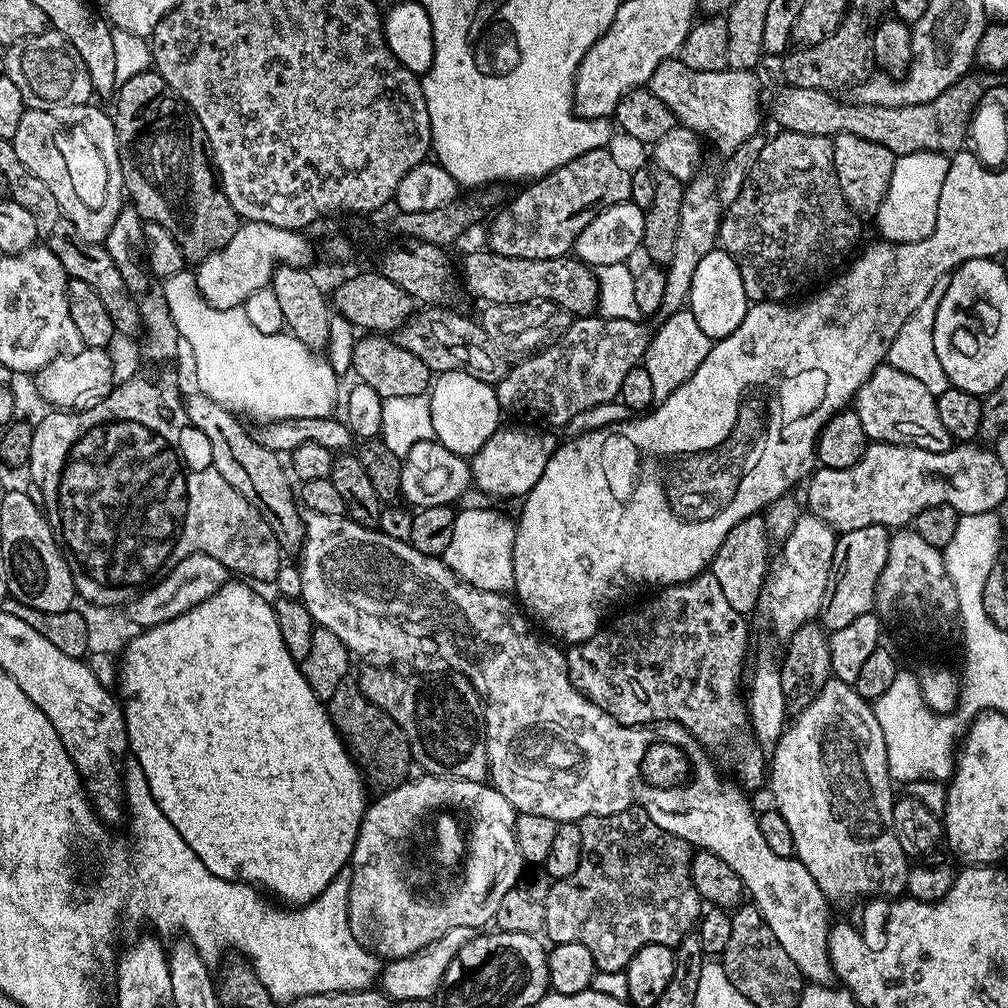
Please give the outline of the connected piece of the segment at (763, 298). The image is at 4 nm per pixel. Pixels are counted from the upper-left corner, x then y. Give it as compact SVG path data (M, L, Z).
M793 132L790 138L784 139L788 140L767 141L748 173L747 182L734 202L723 209L720 218L719 247L734 258L742 274L742 286L746 286L746 294L752 302L784 302L795 297L792 295L799 288L834 267L860 236L862 220L852 211L838 186L829 137Z

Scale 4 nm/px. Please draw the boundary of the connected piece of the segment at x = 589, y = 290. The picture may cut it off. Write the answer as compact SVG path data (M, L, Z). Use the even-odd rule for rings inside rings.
M491 250L472 252L464 260L464 284L468 292L491 304L528 304L548 300L570 312L573 317L591 316L597 311L599 282L589 265L577 260L575 255L527 260L506 258Z

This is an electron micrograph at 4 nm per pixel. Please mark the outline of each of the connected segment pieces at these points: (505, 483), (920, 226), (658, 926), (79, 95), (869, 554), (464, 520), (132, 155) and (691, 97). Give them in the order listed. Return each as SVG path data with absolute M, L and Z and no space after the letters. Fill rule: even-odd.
M512 422L512 425L501 426L496 433L470 457L472 484L480 492L488 496L501 496L504 500L523 498L542 478L542 470L546 470L546 462L555 454L558 447L557 433L545 430L540 426L529 426L524 422Z
M915 152L896 157L894 174L890 174L888 193L874 217L876 228L884 235L881 237L885 241L893 244L918 242L934 230L948 162L949 157L942 152Z
M629 810L627 812L615 812L609 816L583 816L579 823L582 830L582 862L578 862L578 870L570 874L570 878L565 880L553 880L549 883L548 893L544 895L544 909L546 910L546 922L544 923L544 932L549 936L552 944L565 944L566 942L578 942L590 950L594 958L597 969L601 973L616 972L623 973L627 968L630 958L642 950L642 946L657 944L658 946L670 946L675 949L684 940L684 935L691 933L697 927L698 921L702 915L702 901L698 890L692 881L692 857L693 849L682 837L673 834L671 831L664 832L660 824L655 824L644 812Z
M49 30L34 38L7 45L6 71L14 78L14 86L24 99L25 109L63 113L80 107L93 99L94 93L86 64L75 52L74 46L62 34Z
M877 524L861 526L858 530L839 533L825 598L821 602L818 615L819 623L828 632L842 630L842 626L854 622L854 618L873 611L876 602L878 578L886 566L889 539L889 529Z
M460 508L454 522L454 535L450 546L446 546L443 561L454 570L458 578L470 582L478 590L511 593L514 582L514 538L517 525L508 516L495 512L492 508Z
M155 70L136 74L125 84L119 85L115 100L116 112L112 116L112 125L118 142L124 191L137 216L141 221L153 220L165 228L174 237L174 242L178 242L185 261L199 262L222 250L226 242L234 238L242 221L220 188L202 122L198 122L192 109Z
M678 58L662 62L647 82L647 87L676 115L683 127L712 139L723 154L730 154L758 132L760 124L760 84L755 71L728 68L723 72L690 70Z

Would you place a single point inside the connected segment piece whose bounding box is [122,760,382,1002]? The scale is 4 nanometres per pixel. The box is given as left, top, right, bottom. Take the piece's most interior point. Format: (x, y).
(308, 950)

